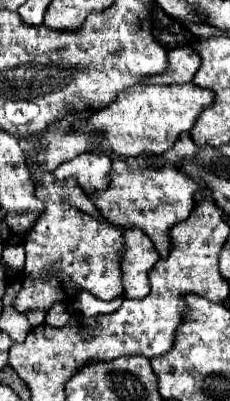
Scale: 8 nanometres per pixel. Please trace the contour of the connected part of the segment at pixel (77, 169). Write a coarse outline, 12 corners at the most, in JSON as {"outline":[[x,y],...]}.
{"outline":[[83,153],[55,169],[87,197],[109,187],[111,159]]}

